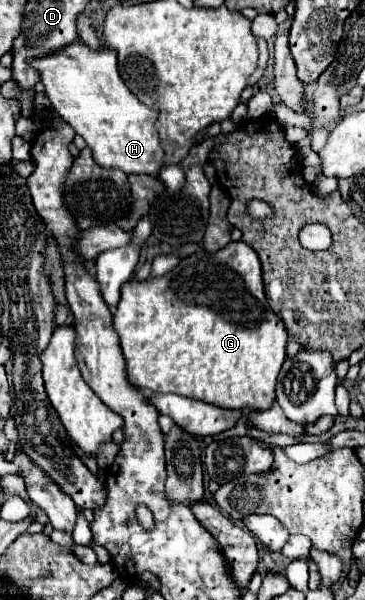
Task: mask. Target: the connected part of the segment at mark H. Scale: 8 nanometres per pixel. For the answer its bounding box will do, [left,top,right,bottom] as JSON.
[31,42,163,176]

